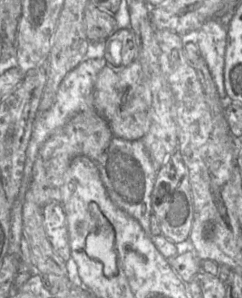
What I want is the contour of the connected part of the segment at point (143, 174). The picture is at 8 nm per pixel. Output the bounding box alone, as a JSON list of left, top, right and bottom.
[97,136,181,259]

